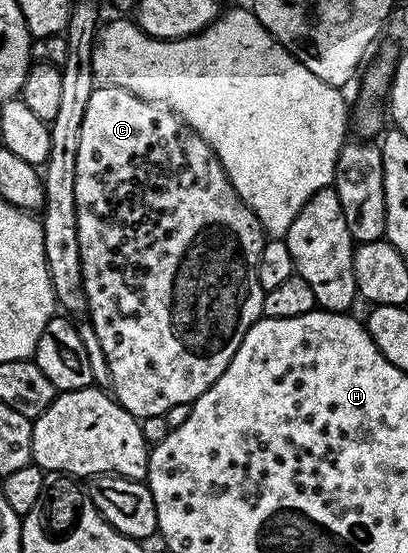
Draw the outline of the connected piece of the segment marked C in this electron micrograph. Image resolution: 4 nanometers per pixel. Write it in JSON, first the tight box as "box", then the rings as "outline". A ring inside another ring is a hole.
{"box":[78,86,267,421],"outline":[[[94,86],[91,101],[87,101],[87,117],[83,132],[83,205],[78,206],[79,217],[79,253],[83,265],[83,281],[89,302],[88,322],[95,329],[95,337],[99,337],[99,345],[103,345],[103,357],[107,357],[107,369],[111,394],[138,420],[146,421],[152,415],[164,416],[165,411],[180,403],[192,404],[194,399],[206,391],[227,369],[231,357],[235,357],[235,349],[239,349],[239,341],[251,329],[251,325],[262,318],[264,289],[259,285],[257,266],[259,253],[267,238],[261,229],[261,223],[251,213],[235,193],[219,157],[186,123],[162,103],[152,103],[127,89],[118,87]]]}

